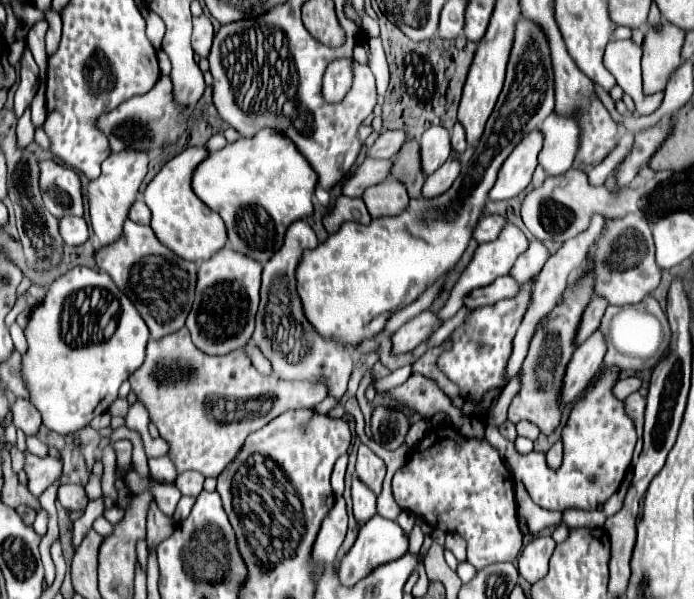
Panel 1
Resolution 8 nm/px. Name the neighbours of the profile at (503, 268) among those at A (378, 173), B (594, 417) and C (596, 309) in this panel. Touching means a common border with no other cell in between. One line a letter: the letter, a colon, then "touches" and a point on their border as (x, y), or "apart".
A: apart
B: apart
C: apart

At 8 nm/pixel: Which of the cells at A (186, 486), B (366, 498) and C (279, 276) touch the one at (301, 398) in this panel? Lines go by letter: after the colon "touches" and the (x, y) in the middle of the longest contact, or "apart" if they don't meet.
A: touches (193, 470)
B: apart
C: touches (303, 379)

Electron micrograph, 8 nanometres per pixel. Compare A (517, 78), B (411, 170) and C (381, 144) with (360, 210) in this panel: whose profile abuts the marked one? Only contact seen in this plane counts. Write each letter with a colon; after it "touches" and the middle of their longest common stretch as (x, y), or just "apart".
A: touches (351, 221)
B: apart
C: apart

